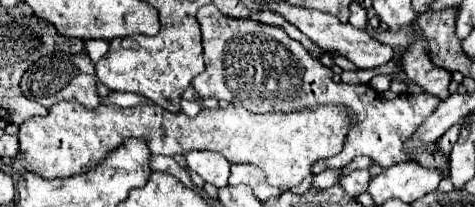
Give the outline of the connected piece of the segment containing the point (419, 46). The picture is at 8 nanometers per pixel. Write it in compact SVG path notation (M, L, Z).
M416 38L402 52L400 68L426 94L432 94L440 100L446 100L450 96L448 86L452 82L452 74L446 68L440 68L438 64L434 64L434 60L430 58L430 52L428 52L428 42L424 38Z

